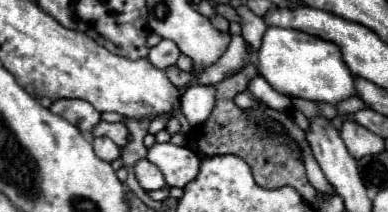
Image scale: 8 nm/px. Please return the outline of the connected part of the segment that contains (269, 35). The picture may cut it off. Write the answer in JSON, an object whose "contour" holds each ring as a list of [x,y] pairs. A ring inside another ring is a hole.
{"contour":[[[269,26],[257,56],[259,74],[265,76],[265,80],[281,94],[299,96],[315,102],[329,102],[333,106],[351,96],[357,96],[355,76],[351,74],[351,70],[347,70],[341,50],[339,46],[335,46],[335,42],[315,38],[313,34],[301,30]]]}

